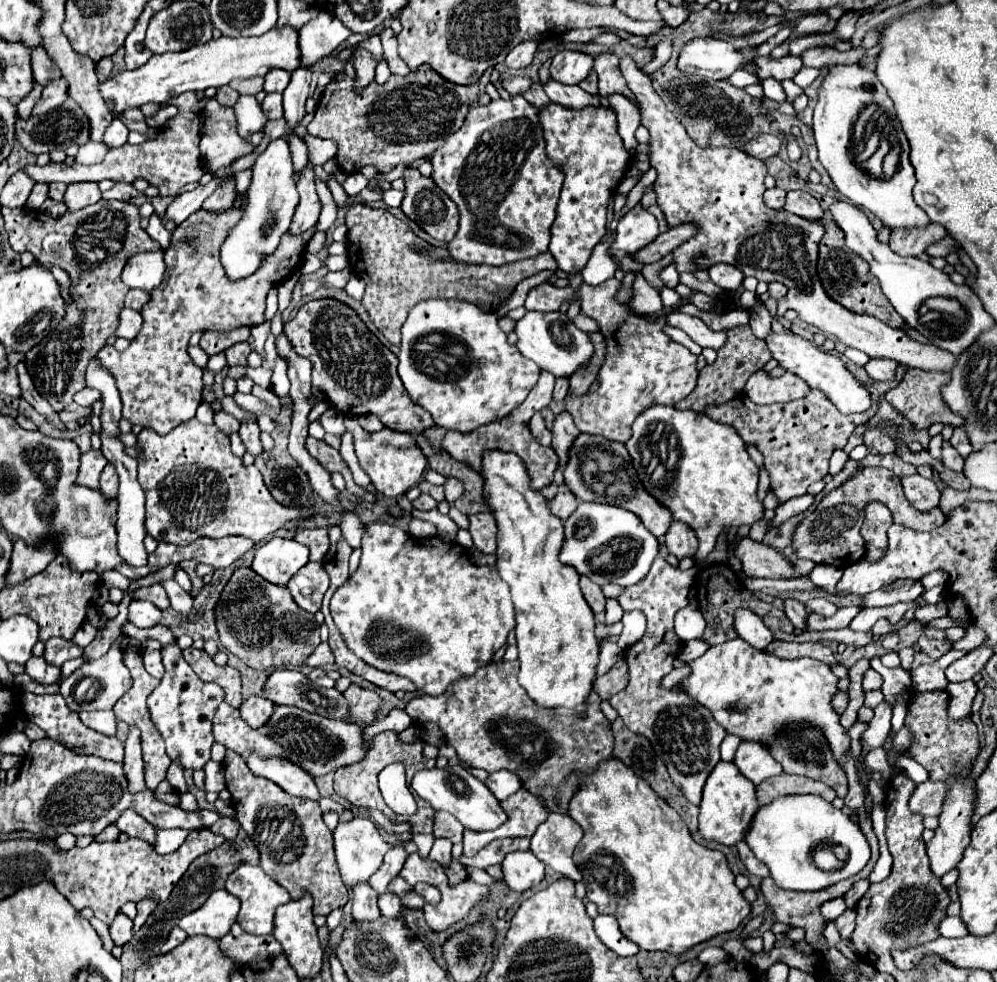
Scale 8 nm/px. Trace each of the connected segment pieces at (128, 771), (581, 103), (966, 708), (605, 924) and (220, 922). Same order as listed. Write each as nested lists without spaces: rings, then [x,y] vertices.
[[[131,727],[131,733],[125,741],[125,777],[129,781],[129,787],[145,787],[143,779],[143,759],[141,759],[141,745],[139,745],[139,731],[137,727]]]
[[[549,79],[543,85],[543,91],[549,95],[549,99],[553,103],[565,105],[569,109],[583,109],[587,105],[599,105],[599,99],[595,95],[589,95],[587,91],[583,91],[579,85],[561,85],[555,79]]]
[[[961,681],[961,683],[949,683],[947,689],[949,693],[949,713],[951,719],[963,719],[971,713],[971,701],[977,693],[977,685],[975,681]]]
[[[599,913],[595,917],[595,933],[617,955],[627,957],[627,955],[635,955],[639,951],[639,947],[633,945],[633,941],[629,941],[629,939],[625,939],[625,935],[621,935],[621,929],[619,929],[617,919],[613,915]]]
[[[225,889],[213,891],[209,899],[193,913],[181,917],[179,927],[187,931],[187,935],[207,935],[213,939],[221,939],[237,919],[239,905],[237,897],[227,893]]]

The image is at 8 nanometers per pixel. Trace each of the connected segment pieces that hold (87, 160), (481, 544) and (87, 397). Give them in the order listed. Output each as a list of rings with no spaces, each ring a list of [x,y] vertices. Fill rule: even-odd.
[[[89,141],[89,143],[85,143],[85,145],[79,147],[79,151],[75,155],[75,161],[83,163],[83,165],[101,163],[103,157],[107,155],[107,151],[109,151],[109,147],[105,143],[93,143],[93,141]]]
[[[477,513],[477,515],[469,515],[469,533],[473,537],[475,547],[481,553],[495,553],[497,543],[497,525],[495,519],[491,517],[491,513]]]
[[[87,387],[75,395],[75,403],[81,407],[91,407],[97,399],[99,399],[99,393],[95,389],[87,389]]]

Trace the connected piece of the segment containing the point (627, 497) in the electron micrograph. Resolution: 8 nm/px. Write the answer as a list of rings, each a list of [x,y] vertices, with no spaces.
[[[579,433],[577,439],[573,441],[573,449],[569,449],[569,461],[563,473],[565,473],[565,485],[581,501],[607,503],[607,505],[633,511],[655,537],[663,537],[665,531],[669,529],[669,523],[673,521],[673,517],[669,517],[669,509],[665,509],[663,505],[657,505],[657,499],[645,493],[645,487],[641,485],[631,465],[631,457],[625,445],[621,445],[619,441],[605,441],[605,437]]]

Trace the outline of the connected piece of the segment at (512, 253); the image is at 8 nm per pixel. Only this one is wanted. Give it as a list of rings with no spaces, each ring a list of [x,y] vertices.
[[[515,95],[509,101],[499,99],[483,107],[473,107],[463,127],[449,135],[445,145],[433,153],[431,165],[433,181],[459,207],[459,229],[455,239],[447,245],[447,251],[455,261],[503,265],[527,257],[537,257],[547,251],[551,239],[549,229],[555,221],[555,205],[563,185],[563,173],[547,159],[537,109],[521,95]]]

